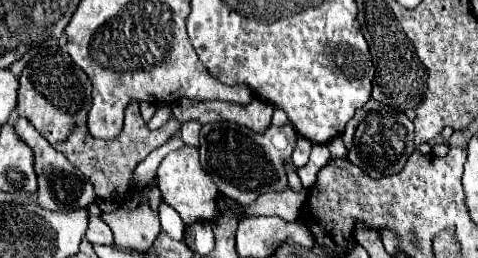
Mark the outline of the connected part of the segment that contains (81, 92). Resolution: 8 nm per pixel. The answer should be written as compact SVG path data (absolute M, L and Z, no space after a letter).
M56 49L48 53L34 55L20 75L18 89L18 115L26 117L46 139L48 143L66 155L66 159L82 171L100 199L122 197L128 199L132 195L132 175L136 165L154 149L164 145L170 137L180 131L180 123L172 117L156 131L150 131L140 115L140 103L130 101L126 107L126 121L122 133L116 141L94 139L88 133L86 117L92 105L92 83L86 73L70 59L66 49Z

